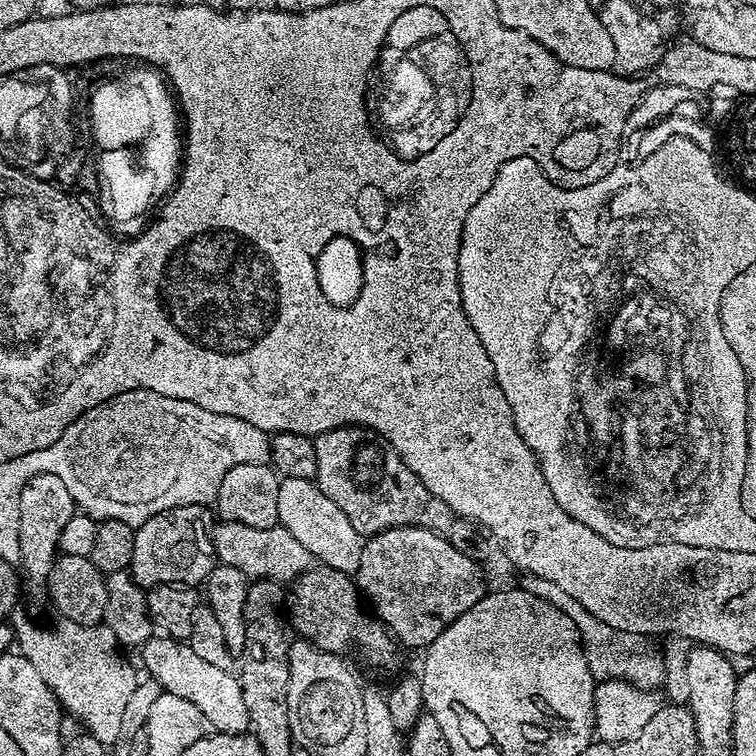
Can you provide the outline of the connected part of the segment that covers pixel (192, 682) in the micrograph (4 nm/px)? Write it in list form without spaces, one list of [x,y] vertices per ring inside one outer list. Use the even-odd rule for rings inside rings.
[[[163,634],[153,635],[151,640],[142,646],[144,652],[144,668],[147,675],[160,684],[161,689],[170,694],[178,694],[178,698],[186,698],[186,702],[194,702],[202,714],[212,723],[216,732],[225,732],[235,736],[247,733],[250,725],[246,701],[242,698],[242,686],[239,679],[229,670],[218,670],[218,666],[210,666],[210,662],[198,658],[187,642],[172,639]]]

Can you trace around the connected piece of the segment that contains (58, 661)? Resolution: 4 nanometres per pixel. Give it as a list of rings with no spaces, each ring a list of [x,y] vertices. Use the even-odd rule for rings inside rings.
[[[63,618],[57,621],[56,629],[43,628],[32,620],[18,621],[14,624],[15,647],[19,655],[25,656],[38,669],[38,674],[46,678],[46,686],[52,688],[61,709],[67,715],[69,712],[77,716],[84,723],[83,731],[87,735],[112,746],[119,741],[122,713],[138,676],[132,673],[130,665],[124,664],[121,645],[103,623],[79,624]]]

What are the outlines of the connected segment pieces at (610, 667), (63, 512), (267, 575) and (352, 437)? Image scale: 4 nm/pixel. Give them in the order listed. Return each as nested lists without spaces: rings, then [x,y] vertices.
[[[566,590],[556,592],[556,596],[552,596],[550,606],[558,606],[558,610],[562,610],[562,614],[566,614],[566,618],[570,618],[570,622],[574,622],[584,645],[584,657],[595,680],[598,682],[624,680],[639,689],[658,689],[657,687],[664,680],[664,656],[652,645],[655,643],[649,637],[636,630],[627,628],[614,630],[614,626],[606,626],[606,622],[594,618],[594,614],[590,614],[590,610],[586,610],[586,606],[582,606],[582,602],[570,598],[570,594],[566,594]]]
[[[38,474],[22,486],[20,507],[16,518],[16,533],[20,547],[19,571],[22,573],[22,584],[36,600],[44,600],[50,570],[54,566],[59,549],[59,538],[66,522],[78,512],[78,505],[73,500],[70,490],[66,490],[66,482],[62,478],[54,478],[54,474]]]
[[[229,520],[217,525],[217,528],[215,525],[211,529],[217,561],[226,566],[234,566],[234,570],[242,570],[242,574],[252,580],[276,580],[288,586],[313,567],[314,559],[310,550],[306,550],[306,547],[290,534],[290,530],[284,527],[242,526]]]
[[[363,426],[335,428],[312,440],[314,455],[318,458],[315,483],[342,513],[346,514],[354,530],[362,537],[376,536],[391,528],[425,528],[431,532],[446,534],[458,519],[455,512],[442,502],[420,479],[410,471],[406,462],[388,443],[381,440],[375,432]]]

